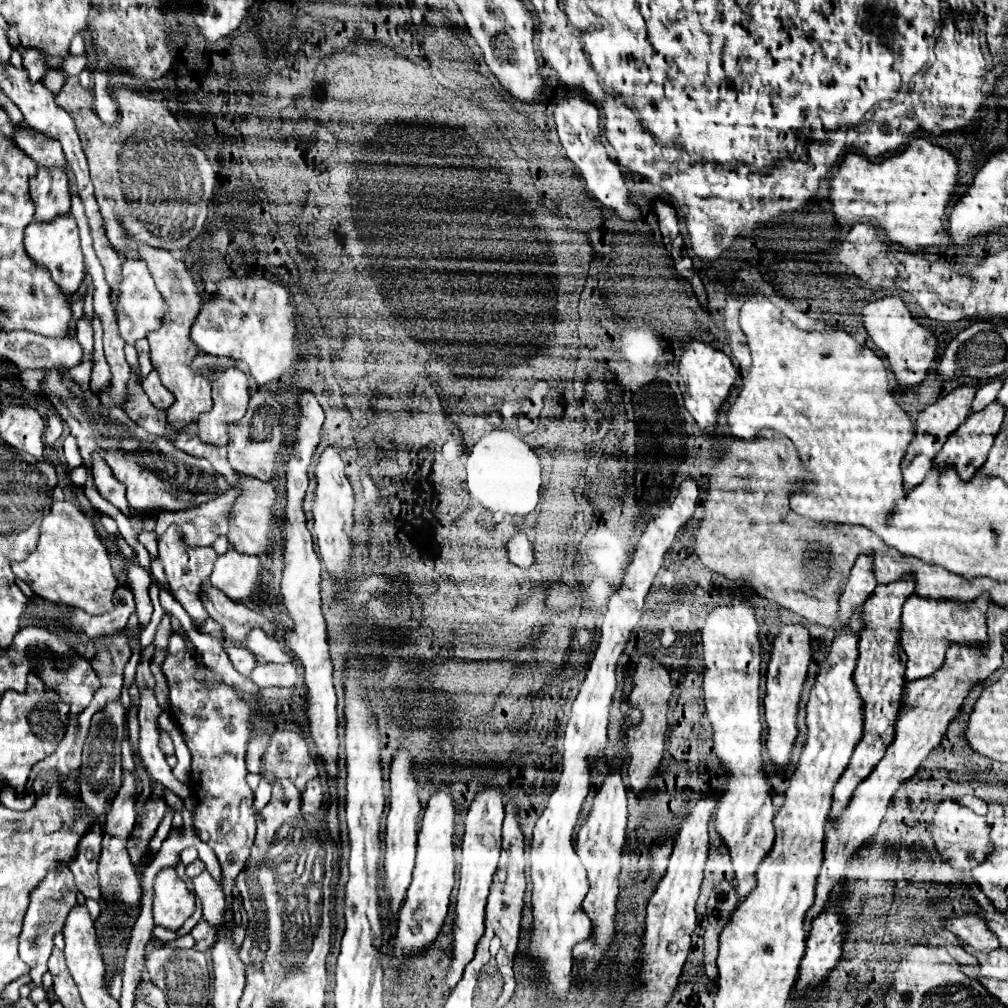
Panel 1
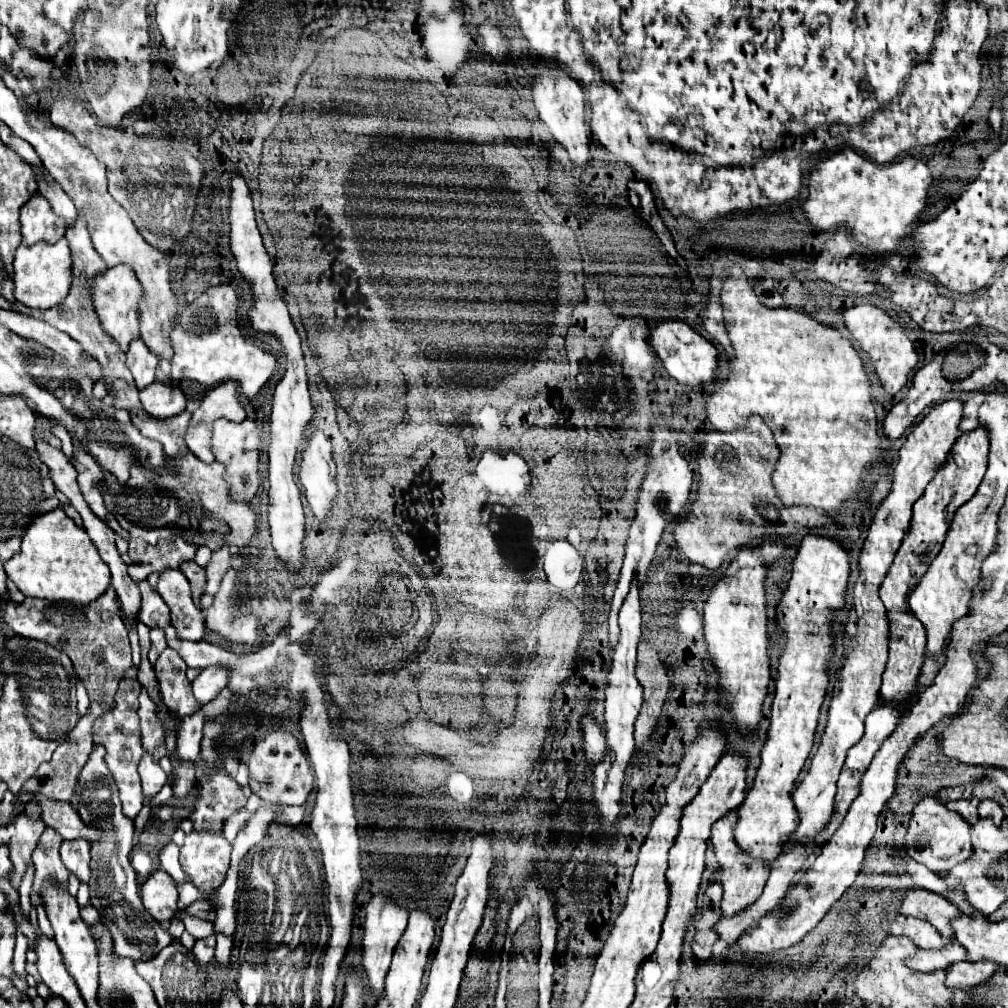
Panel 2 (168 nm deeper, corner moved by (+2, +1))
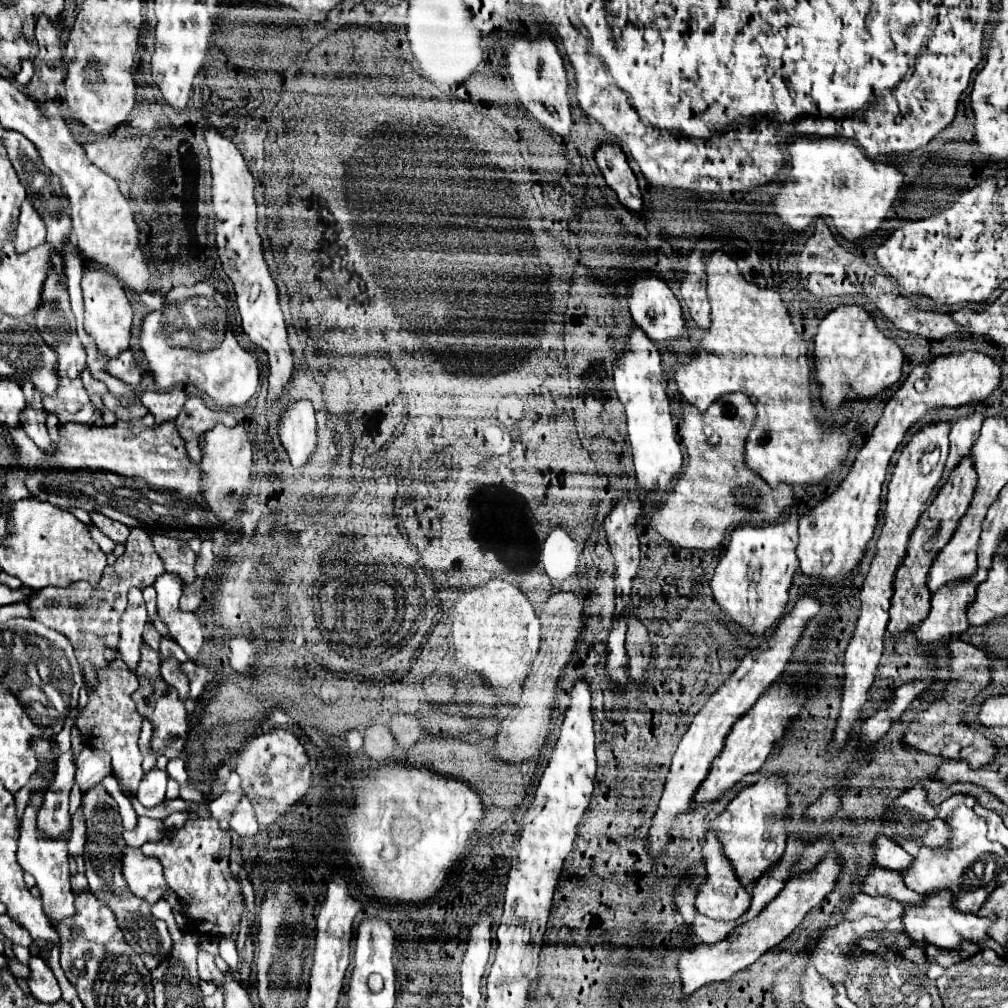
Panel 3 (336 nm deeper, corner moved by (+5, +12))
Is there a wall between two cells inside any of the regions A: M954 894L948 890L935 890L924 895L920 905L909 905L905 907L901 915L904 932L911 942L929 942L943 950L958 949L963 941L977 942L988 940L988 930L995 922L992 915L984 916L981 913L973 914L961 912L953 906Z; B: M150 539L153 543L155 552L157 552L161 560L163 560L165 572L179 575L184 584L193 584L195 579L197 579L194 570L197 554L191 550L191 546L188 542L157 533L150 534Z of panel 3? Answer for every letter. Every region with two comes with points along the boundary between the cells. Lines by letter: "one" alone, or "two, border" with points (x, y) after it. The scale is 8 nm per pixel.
A: one
B: one

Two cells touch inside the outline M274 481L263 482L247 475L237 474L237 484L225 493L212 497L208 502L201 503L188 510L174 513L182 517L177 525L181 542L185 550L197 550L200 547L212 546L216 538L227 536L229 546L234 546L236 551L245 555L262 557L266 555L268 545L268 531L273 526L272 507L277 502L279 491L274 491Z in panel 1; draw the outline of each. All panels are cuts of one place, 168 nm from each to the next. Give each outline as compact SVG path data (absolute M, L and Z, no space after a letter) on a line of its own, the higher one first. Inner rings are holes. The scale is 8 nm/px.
M237 474L237 484L234 488L239 490L237 500L229 508L229 530L227 538L229 546L234 546L236 551L245 555L262 557L266 555L268 545L268 531L273 526L272 507L277 502L279 491L274 491L274 481L263 482L247 475Z
M232 487L225 493L212 497L208 502L174 513L176 517L182 517L182 521L176 523L180 523L177 527L185 550L212 546L216 538L227 536L229 508L232 508L238 496L239 490Z

